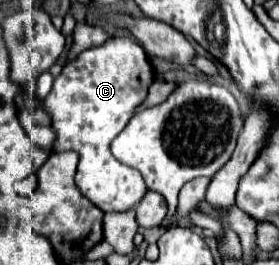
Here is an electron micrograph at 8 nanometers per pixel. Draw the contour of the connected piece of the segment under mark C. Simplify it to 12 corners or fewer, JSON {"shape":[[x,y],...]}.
{"shape":[[131,37],[81,51],[43,99],[49,153],[81,155],[75,185],[103,213],[147,191],[109,145],[147,97]]}

